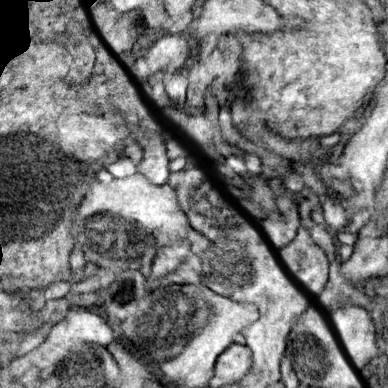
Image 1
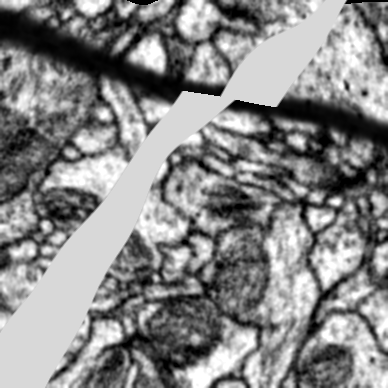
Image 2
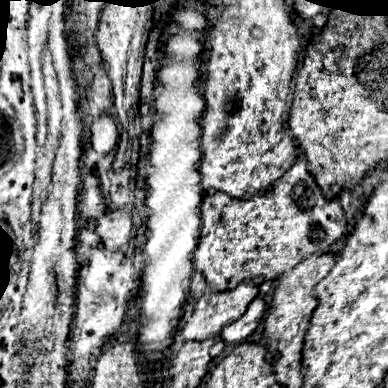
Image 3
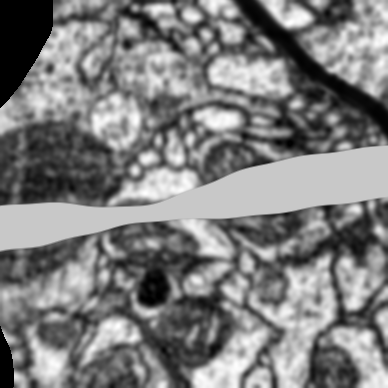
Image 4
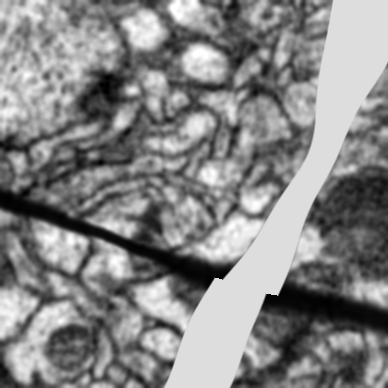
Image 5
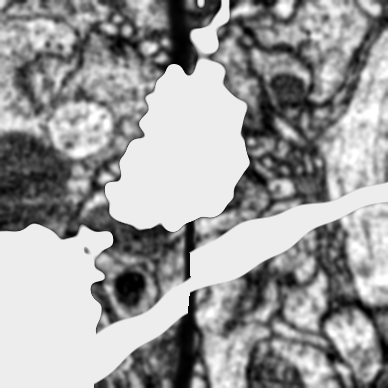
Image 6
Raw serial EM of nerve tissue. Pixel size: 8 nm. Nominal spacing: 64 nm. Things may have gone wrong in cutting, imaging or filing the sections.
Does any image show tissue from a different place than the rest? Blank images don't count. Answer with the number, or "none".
3

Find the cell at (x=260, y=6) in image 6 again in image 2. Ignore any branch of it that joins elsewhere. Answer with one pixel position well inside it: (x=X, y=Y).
(x=208, y=71)

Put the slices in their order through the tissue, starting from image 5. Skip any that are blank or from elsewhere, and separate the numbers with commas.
5, 2, 1, 4, 6

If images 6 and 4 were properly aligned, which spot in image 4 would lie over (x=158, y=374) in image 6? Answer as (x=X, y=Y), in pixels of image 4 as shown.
(x=169, y=343)

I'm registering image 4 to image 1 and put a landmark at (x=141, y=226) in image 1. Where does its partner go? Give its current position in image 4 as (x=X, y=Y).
(x=173, y=232)

